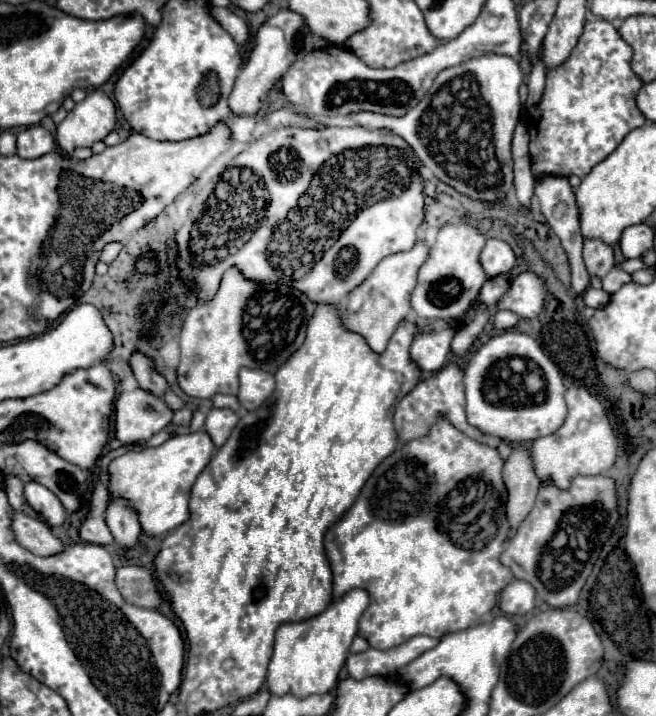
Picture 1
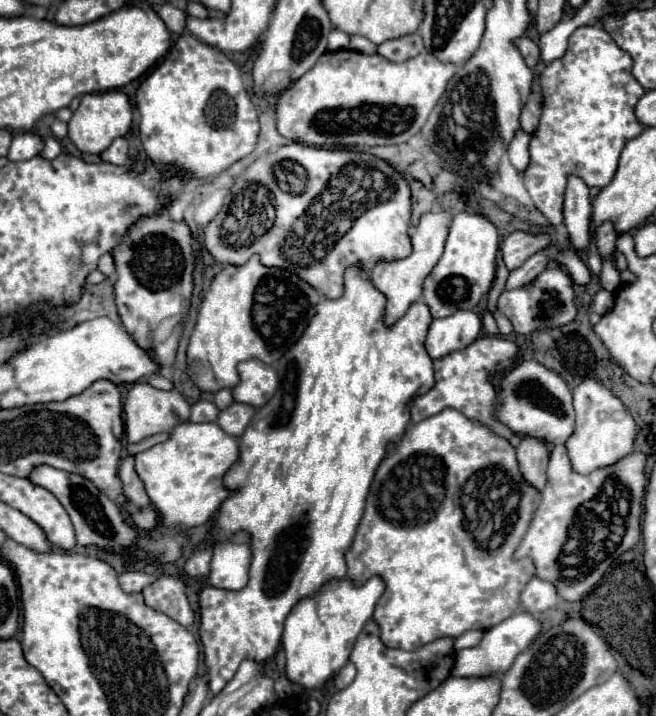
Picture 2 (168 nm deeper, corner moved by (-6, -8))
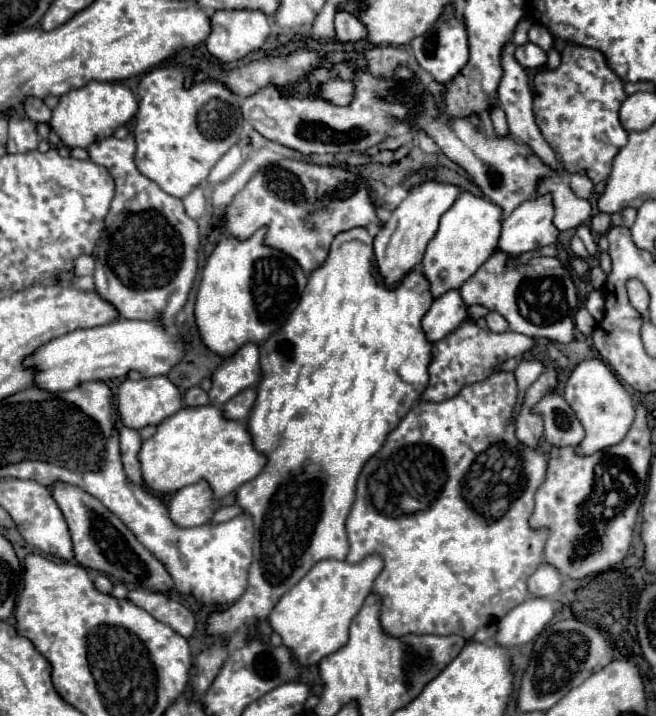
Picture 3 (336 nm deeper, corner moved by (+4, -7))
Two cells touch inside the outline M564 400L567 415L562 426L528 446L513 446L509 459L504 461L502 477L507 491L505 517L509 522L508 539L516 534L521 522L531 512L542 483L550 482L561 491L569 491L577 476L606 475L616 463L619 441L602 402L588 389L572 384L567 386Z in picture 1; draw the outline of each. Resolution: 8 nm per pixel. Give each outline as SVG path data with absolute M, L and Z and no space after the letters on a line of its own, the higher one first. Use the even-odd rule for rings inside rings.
M569 384L564 400L567 415L562 426L549 436L537 438L527 446L533 473L540 483L550 482L561 491L569 487L577 476L599 476L611 472L618 457L619 441L613 433L604 405L592 393L577 385Z
M527 446L512 447L509 459L504 461L502 477L507 491L505 517L509 522L508 539L511 539L531 512L542 485L533 473Z

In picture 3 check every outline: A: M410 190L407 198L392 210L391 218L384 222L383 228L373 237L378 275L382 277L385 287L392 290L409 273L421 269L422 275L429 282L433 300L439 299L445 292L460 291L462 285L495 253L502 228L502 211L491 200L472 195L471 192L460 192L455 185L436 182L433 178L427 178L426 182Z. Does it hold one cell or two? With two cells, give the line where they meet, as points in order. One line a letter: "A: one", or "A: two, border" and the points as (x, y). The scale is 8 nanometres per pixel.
A: two, border (460, 192), (440, 217), (438, 228), (425, 247), (419, 265), (420, 268)

